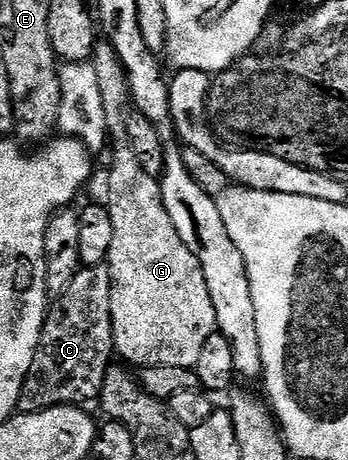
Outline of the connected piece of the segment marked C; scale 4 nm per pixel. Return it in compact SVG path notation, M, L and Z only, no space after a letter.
M105 264L88 265L74 276L66 291L60 293L48 309L33 365L19 395L19 412L35 413L59 405L81 406L102 395L104 378L114 355L111 322L111 275Z

